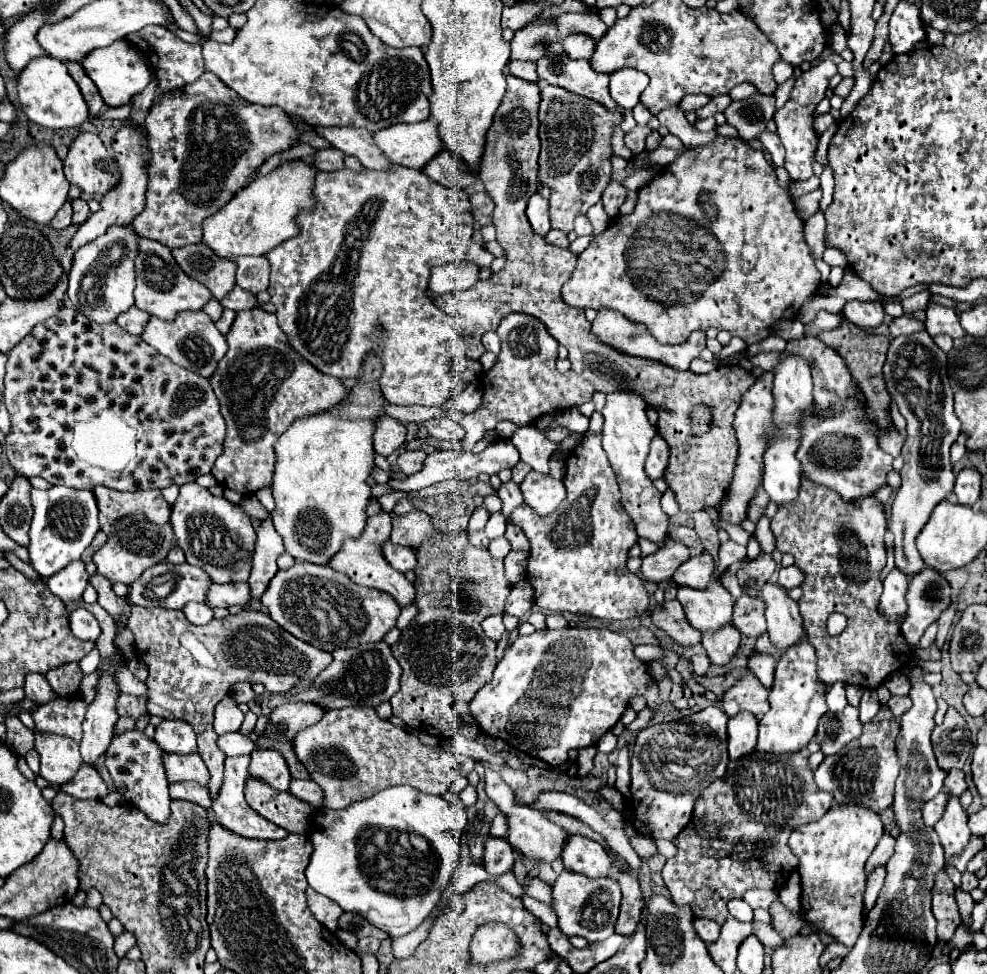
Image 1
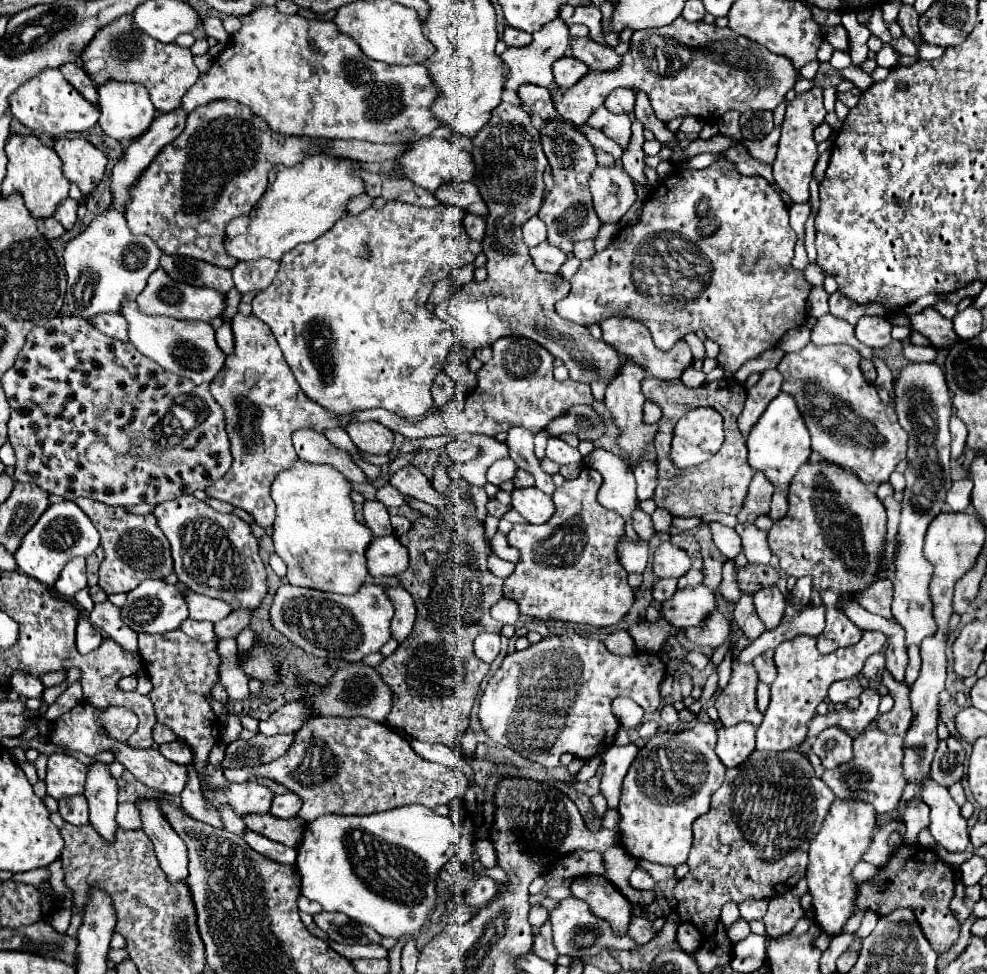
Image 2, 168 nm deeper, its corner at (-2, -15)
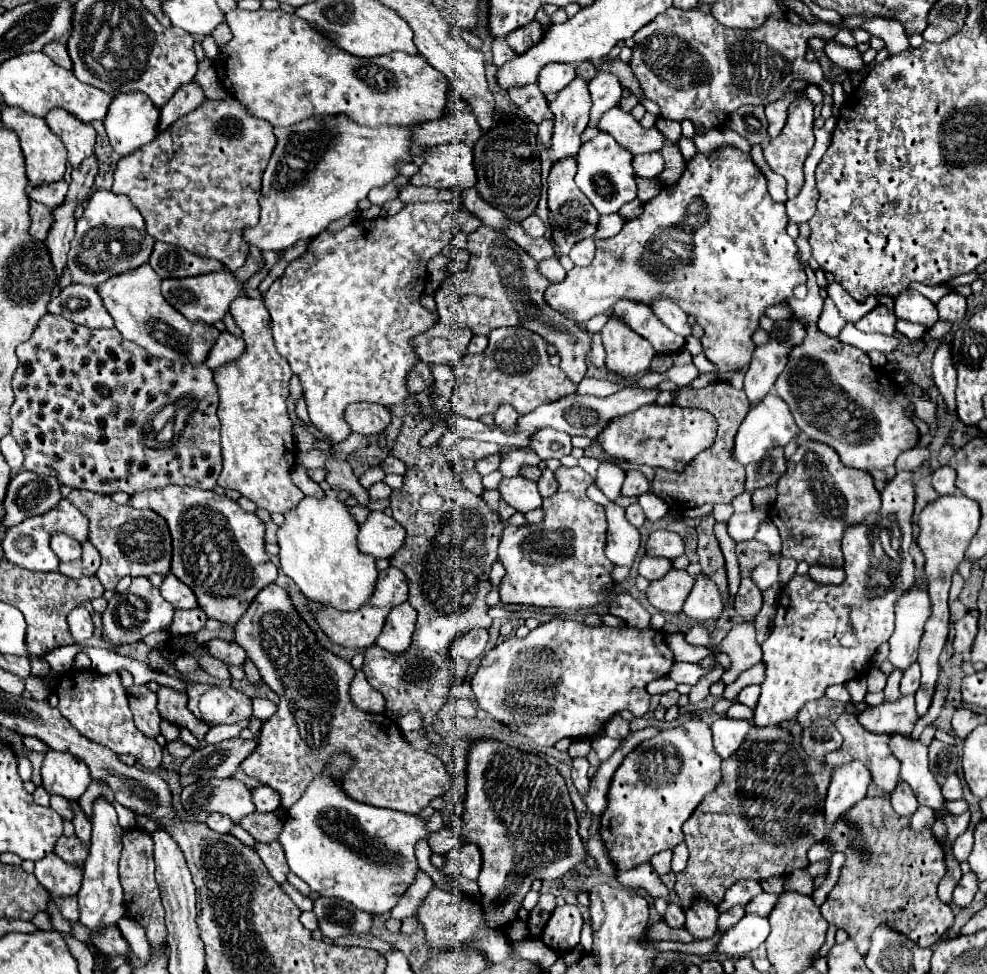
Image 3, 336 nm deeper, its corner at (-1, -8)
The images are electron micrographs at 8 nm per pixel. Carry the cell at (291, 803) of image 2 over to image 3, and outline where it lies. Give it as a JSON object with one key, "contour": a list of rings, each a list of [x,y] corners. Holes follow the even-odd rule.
{"contour":[[[256,786],[250,792],[252,792],[252,802],[258,812],[274,812],[276,808],[280,808],[280,796],[272,788]]]}

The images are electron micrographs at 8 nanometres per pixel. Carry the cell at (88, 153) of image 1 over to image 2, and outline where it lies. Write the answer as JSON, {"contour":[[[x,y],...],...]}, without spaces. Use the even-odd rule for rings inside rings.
{"contour":[[[59,139],[55,151],[63,161],[63,175],[75,183],[83,195],[91,195],[103,179],[107,157],[87,139]]]}

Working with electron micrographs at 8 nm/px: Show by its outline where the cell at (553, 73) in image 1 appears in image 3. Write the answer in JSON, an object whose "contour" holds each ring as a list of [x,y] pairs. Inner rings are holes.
{"contour":[[[618,106],[604,112],[598,122],[598,128],[614,136],[614,140],[628,148],[632,154],[662,152],[666,144],[664,134],[660,134],[656,128],[642,128],[628,112],[620,110]]]}

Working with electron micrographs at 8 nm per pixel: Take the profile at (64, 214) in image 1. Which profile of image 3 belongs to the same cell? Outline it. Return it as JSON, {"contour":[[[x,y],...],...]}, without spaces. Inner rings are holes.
{"contour":[[[30,202],[30,218],[32,218],[32,224],[30,224],[30,234],[34,240],[46,240],[46,234],[50,230],[50,224],[52,224],[52,212],[48,206],[40,204],[40,202]]]}

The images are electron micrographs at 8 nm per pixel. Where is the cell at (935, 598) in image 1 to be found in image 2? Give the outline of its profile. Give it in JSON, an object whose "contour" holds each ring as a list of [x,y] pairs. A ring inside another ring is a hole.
{"contour":[[[909,645],[909,667],[907,667],[907,675],[905,675],[905,683],[911,687],[913,681],[917,679],[921,669],[921,653],[919,653],[919,645]]]}

